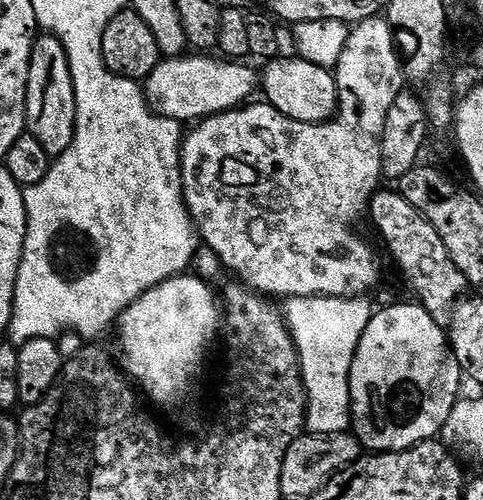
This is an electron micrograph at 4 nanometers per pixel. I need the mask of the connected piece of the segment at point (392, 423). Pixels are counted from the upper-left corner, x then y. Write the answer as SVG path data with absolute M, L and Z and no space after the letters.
M421 304L414 305L376 309L361 336L351 365L353 434L358 438L360 447L367 452L397 454L400 450L432 441L442 431L445 420L449 420L449 414L460 397L461 371L451 343L430 312Z

